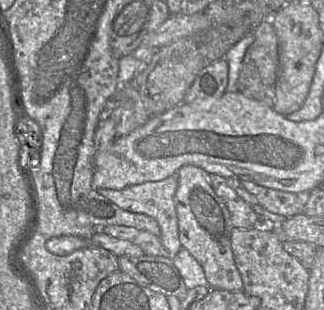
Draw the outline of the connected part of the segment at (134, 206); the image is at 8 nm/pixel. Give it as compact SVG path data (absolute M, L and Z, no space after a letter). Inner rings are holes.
M175 174L161 181L144 182L127 186L121 190L98 188L96 191L123 210L142 213L155 219L160 227L161 242L168 252L168 258L172 260L183 248L179 239L178 219L174 201L177 186L178 178Z

